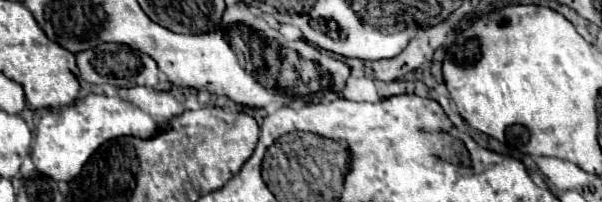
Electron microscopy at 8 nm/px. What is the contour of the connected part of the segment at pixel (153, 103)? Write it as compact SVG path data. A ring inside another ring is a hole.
M125 87L119 89L119 95L157 121L171 121L171 117L177 117L185 111L179 99L169 91L155 91L151 87Z

